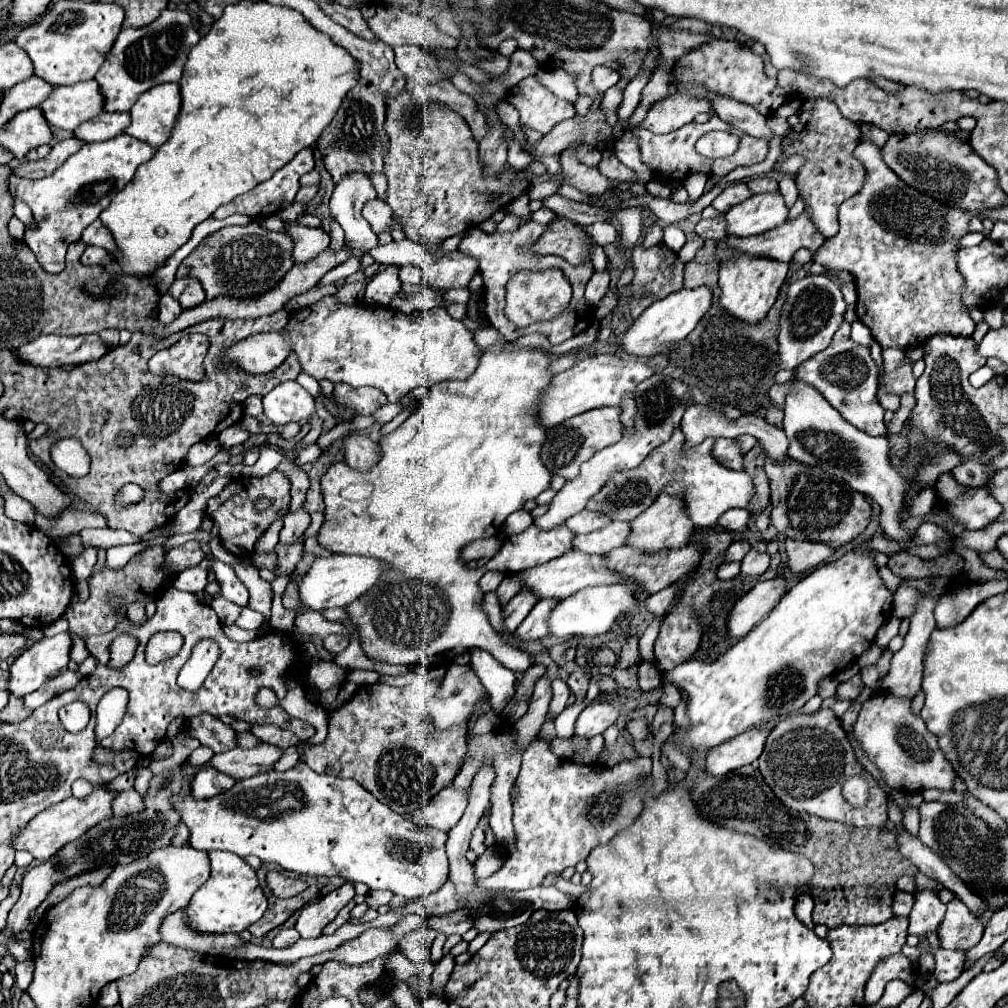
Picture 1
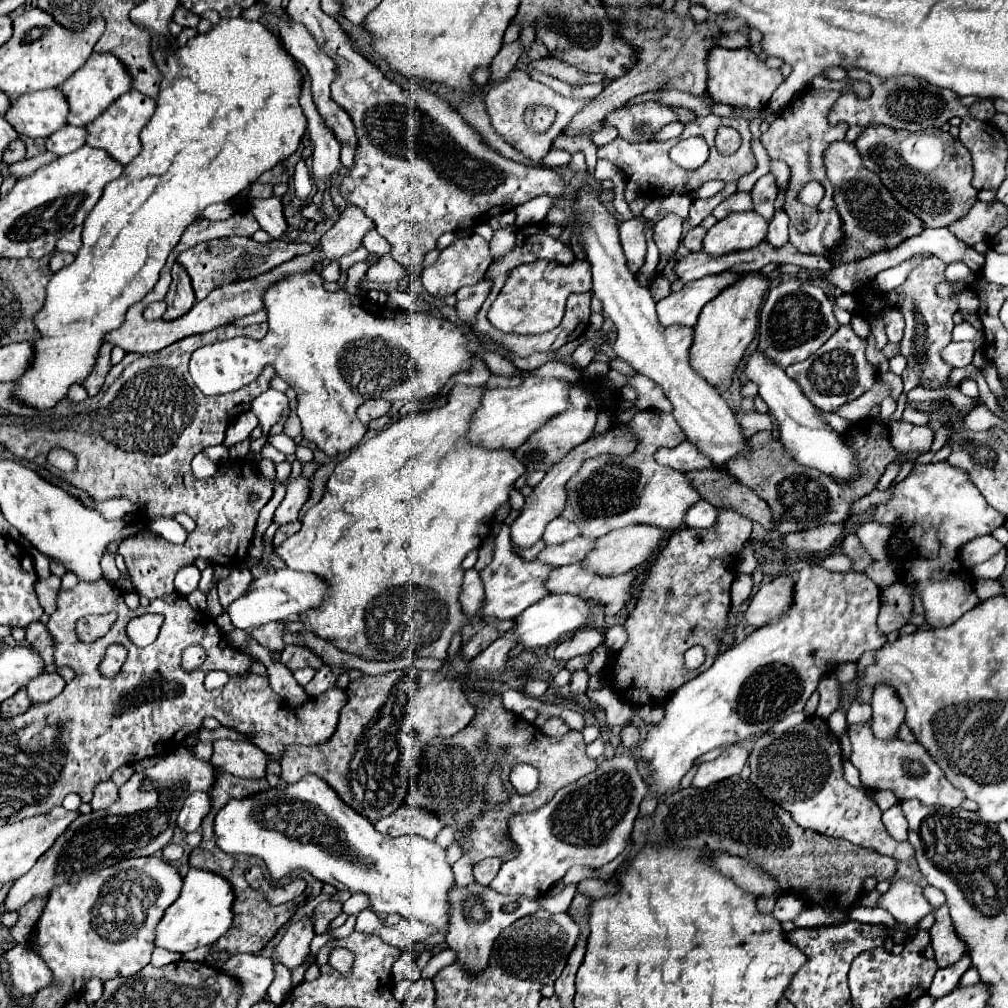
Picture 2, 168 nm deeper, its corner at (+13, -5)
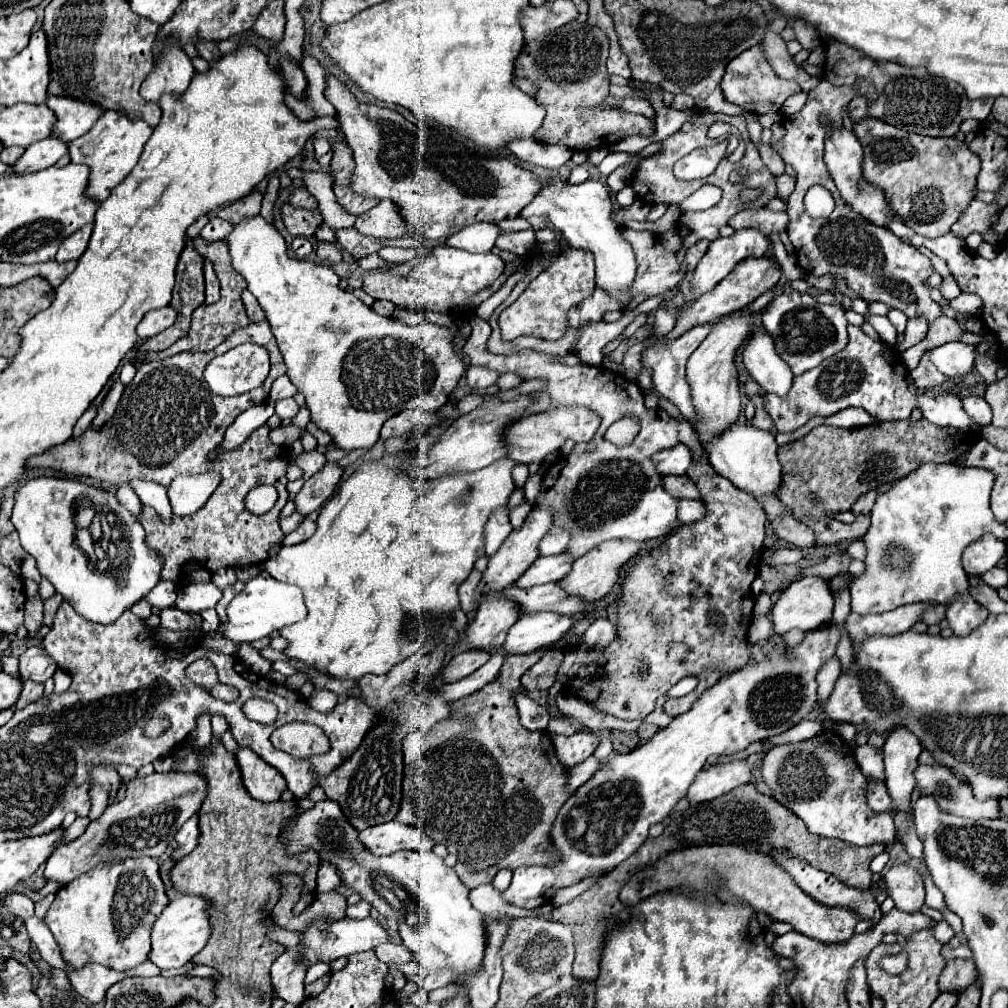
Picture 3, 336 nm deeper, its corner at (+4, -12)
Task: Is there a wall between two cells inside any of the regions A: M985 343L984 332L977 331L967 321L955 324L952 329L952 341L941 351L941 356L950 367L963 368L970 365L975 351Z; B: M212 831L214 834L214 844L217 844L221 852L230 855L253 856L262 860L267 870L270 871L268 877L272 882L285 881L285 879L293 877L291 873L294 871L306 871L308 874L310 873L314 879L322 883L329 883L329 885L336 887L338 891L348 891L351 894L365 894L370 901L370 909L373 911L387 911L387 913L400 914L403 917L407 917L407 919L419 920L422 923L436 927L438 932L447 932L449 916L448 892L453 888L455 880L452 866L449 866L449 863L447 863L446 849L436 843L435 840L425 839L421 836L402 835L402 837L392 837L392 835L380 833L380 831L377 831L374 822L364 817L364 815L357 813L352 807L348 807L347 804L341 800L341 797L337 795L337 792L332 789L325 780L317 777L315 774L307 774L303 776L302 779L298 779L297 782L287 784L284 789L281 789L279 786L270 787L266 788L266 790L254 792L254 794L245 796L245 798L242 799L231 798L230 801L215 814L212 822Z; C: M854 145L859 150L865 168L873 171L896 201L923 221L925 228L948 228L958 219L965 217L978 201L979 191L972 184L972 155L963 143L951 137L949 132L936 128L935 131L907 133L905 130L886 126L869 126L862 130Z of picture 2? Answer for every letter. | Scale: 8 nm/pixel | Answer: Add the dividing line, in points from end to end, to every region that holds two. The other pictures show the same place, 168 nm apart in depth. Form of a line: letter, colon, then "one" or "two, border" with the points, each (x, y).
A: two, border (952, 340), (973, 340), (979, 343)
B: one
C: one

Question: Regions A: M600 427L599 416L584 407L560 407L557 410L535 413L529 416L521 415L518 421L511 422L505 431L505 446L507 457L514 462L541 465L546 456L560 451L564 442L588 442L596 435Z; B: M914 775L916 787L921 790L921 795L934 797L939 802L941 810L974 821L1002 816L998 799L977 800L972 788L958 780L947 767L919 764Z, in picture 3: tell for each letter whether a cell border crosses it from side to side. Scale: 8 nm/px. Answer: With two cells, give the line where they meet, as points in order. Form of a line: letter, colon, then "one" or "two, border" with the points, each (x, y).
A: one
B: one

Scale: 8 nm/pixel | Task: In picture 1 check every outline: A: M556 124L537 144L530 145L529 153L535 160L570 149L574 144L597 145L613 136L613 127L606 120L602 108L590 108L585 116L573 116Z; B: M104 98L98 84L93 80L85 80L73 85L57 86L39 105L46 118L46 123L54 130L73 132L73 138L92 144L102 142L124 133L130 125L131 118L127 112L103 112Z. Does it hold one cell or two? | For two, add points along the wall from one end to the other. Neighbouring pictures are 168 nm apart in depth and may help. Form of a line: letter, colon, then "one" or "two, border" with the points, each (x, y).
A: one
B: two, border (102, 111), (83, 121), (72, 131)

